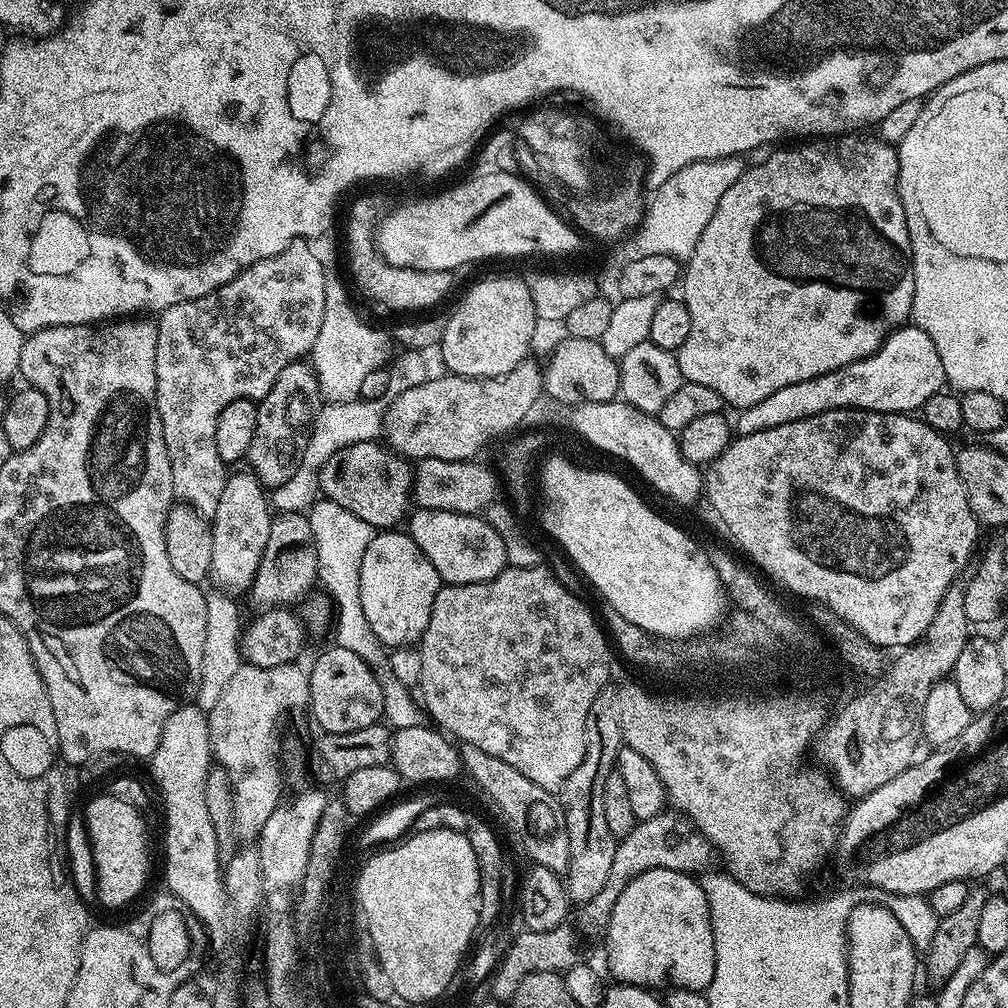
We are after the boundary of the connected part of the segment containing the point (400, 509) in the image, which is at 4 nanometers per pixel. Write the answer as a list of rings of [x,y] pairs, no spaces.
[[[367,440],[338,450],[320,467],[320,492],[323,499],[338,502],[342,510],[350,510],[362,522],[370,522],[372,528],[392,530],[409,515],[413,475],[413,465],[405,457],[383,443]]]

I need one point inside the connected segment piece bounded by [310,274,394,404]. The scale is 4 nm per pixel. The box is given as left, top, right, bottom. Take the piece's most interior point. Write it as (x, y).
(347, 350)

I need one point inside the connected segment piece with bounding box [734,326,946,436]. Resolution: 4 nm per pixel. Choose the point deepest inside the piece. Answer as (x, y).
(906, 370)

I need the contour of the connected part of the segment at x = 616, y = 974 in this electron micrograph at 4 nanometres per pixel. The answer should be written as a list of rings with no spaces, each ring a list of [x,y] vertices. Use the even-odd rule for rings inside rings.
[[[665,868],[639,872],[614,902],[607,948],[613,981],[649,990],[662,987],[704,992],[714,978],[714,934],[699,879]]]

